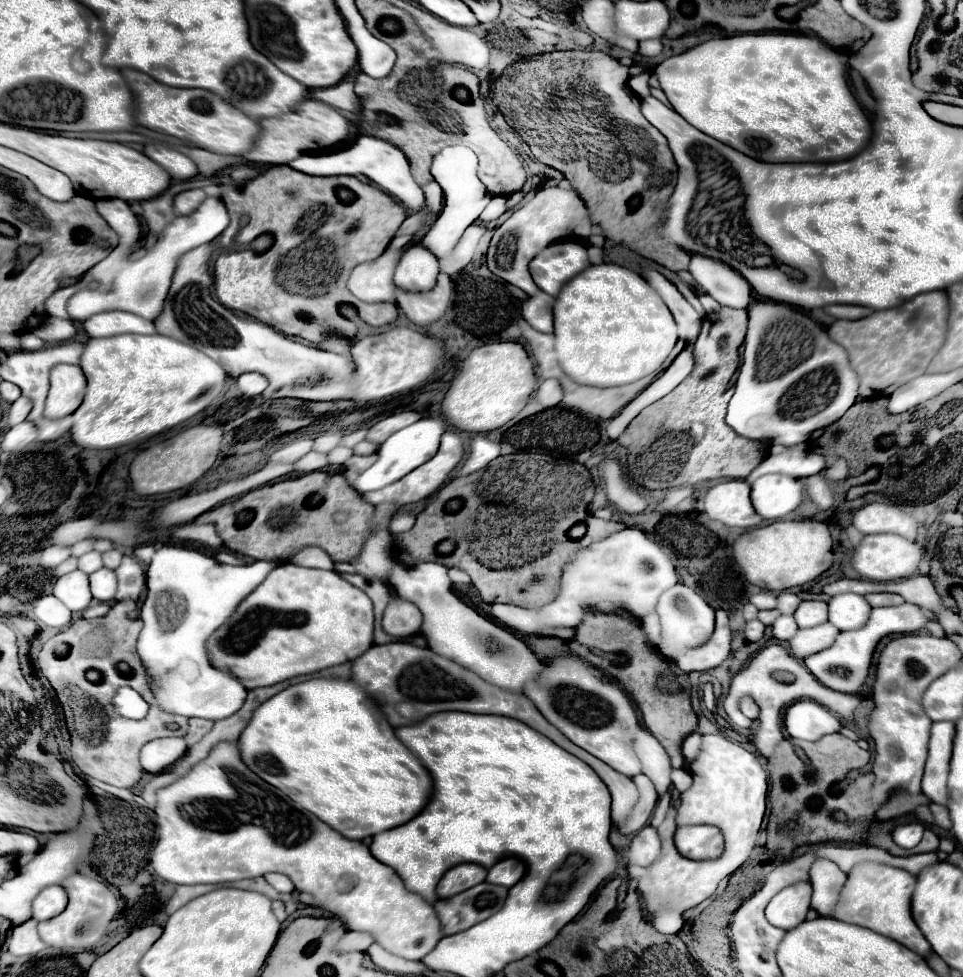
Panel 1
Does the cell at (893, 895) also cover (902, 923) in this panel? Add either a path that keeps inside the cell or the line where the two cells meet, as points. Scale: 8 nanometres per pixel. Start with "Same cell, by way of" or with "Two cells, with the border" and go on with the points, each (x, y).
Same cell, by way of (900, 909)

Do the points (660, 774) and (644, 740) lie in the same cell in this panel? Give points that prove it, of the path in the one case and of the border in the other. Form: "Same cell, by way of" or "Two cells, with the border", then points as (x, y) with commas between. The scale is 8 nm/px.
Same cell, by way of (653, 757)

